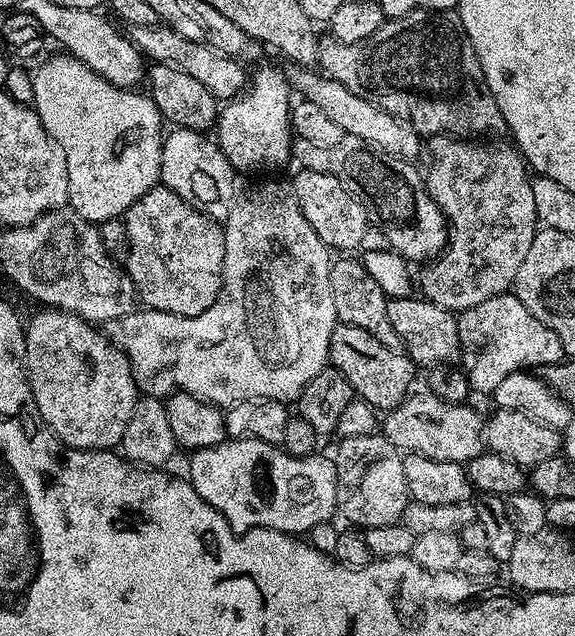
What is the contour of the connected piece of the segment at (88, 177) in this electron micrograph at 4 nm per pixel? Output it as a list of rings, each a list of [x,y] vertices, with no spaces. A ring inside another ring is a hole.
[[[50,57],[40,67],[41,75],[38,73],[35,78],[35,100],[32,107],[40,114],[43,128],[49,131],[65,153],[71,187],[69,206],[79,212],[83,220],[104,224],[127,215],[149,190],[158,185],[161,176],[163,119],[153,99],[144,93],[112,86],[78,58],[61,57],[65,58]]]

